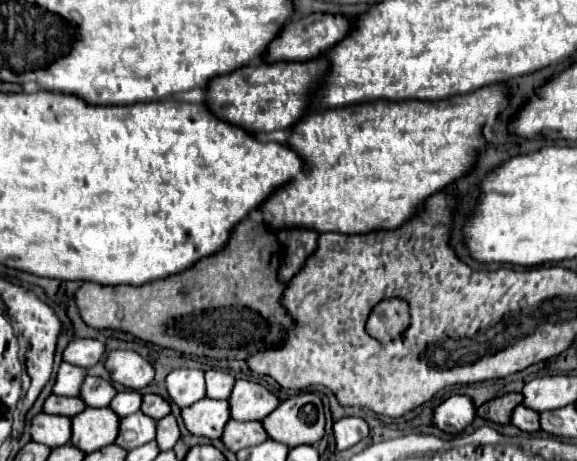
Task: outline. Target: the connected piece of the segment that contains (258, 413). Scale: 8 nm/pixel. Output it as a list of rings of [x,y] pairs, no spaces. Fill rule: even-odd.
[[[247,380],[235,382],[227,402],[231,418],[239,422],[249,422],[249,420],[261,422],[279,406],[279,400],[269,390],[265,390],[257,382],[247,382]]]

